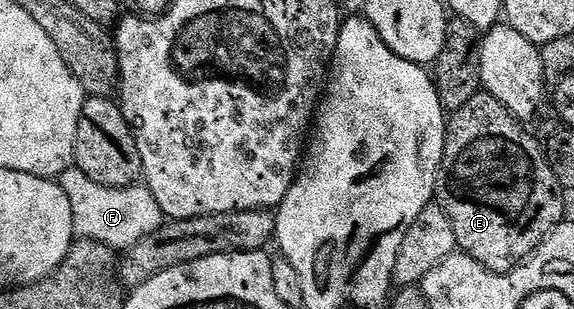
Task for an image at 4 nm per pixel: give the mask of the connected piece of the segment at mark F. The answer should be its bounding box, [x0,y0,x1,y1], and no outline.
[59,166,163,252]

